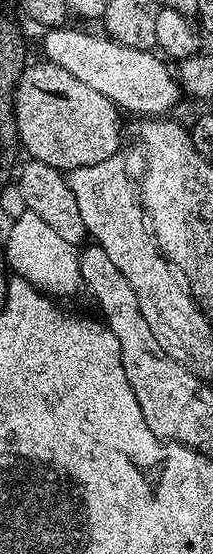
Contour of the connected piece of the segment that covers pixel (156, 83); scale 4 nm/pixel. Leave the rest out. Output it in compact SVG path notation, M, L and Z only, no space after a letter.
M71 26L52 27L44 34L47 36L43 39L42 58L46 62L73 73L73 77L85 81L89 89L97 89L97 93L124 112L133 111L139 117L163 117L170 112L167 110L181 96L181 84L176 72L167 68L166 58L155 51L129 49L106 34L90 35Z

